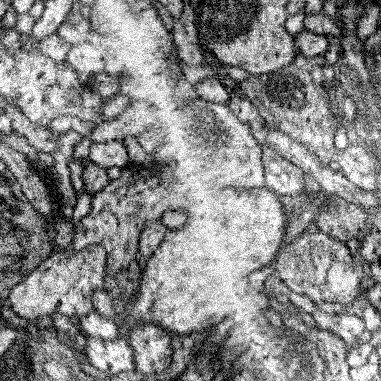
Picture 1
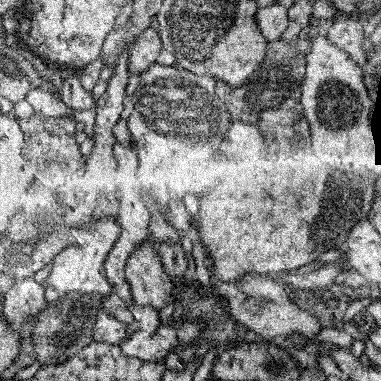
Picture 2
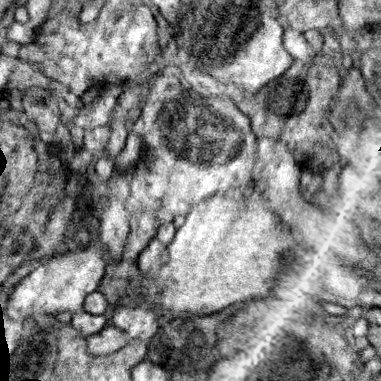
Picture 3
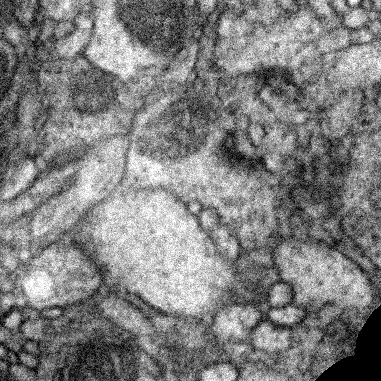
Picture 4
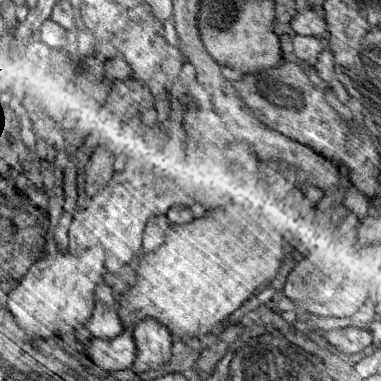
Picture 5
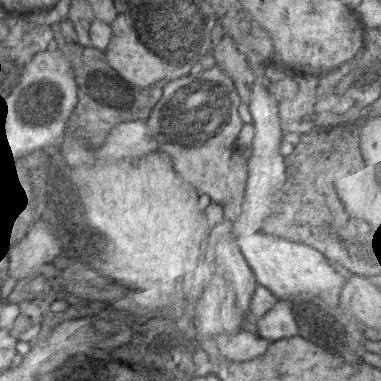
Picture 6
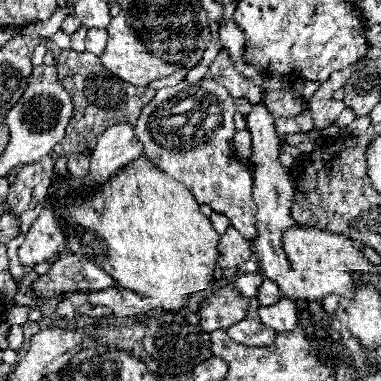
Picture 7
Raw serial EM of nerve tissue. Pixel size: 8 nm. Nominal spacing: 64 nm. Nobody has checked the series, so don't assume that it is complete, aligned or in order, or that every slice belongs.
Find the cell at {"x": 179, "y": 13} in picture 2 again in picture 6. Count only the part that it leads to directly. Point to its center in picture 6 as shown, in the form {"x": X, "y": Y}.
{"x": 161, "y": 38}

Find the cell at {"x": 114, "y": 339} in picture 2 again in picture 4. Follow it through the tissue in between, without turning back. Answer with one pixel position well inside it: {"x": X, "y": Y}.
{"x": 288, "y": 316}

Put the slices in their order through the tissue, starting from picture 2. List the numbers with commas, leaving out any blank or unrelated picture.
2, 6, 7, 3, 4, 1, 5

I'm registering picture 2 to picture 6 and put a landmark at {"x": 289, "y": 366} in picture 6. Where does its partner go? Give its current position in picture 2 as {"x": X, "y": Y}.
{"x": 101, "y": 371}

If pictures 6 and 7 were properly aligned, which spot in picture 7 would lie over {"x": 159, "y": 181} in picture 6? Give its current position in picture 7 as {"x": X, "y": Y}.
{"x": 149, "y": 183}

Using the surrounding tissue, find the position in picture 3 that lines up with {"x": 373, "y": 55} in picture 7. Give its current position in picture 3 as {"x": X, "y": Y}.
{"x": 28, "y": 70}

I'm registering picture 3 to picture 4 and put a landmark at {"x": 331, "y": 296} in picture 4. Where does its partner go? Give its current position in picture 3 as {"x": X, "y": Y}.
{"x": 47, "y": 309}

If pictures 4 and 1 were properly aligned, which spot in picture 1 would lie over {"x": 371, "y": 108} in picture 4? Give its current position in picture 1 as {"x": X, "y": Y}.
{"x": 4, "y": 116}

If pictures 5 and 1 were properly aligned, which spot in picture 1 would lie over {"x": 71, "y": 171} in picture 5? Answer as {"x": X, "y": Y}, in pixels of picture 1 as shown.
{"x": 65, "y": 179}

